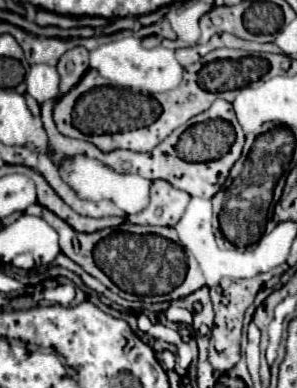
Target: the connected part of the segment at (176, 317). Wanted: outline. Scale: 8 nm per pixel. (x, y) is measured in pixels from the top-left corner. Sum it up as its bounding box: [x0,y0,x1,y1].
[164,306,193,325]

